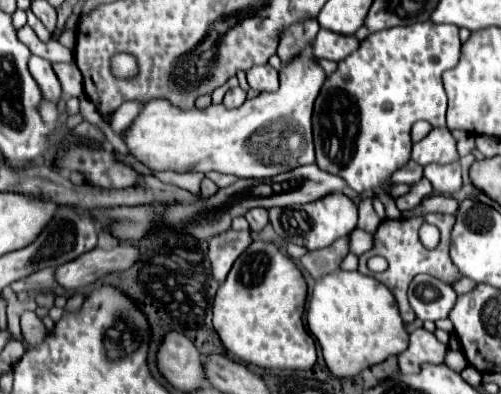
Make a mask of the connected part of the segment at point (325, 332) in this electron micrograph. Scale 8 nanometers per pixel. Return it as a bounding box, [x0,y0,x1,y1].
[307,270,407,376]

